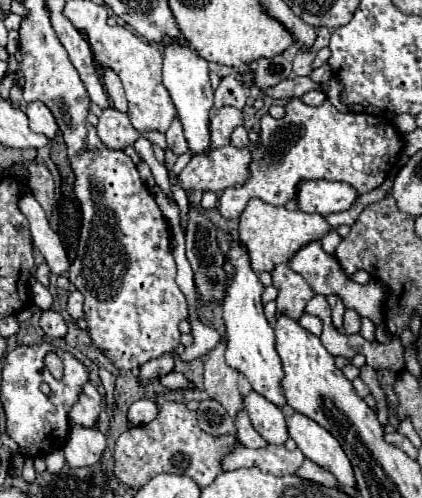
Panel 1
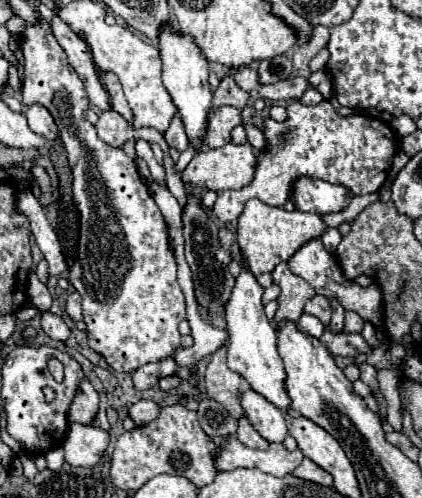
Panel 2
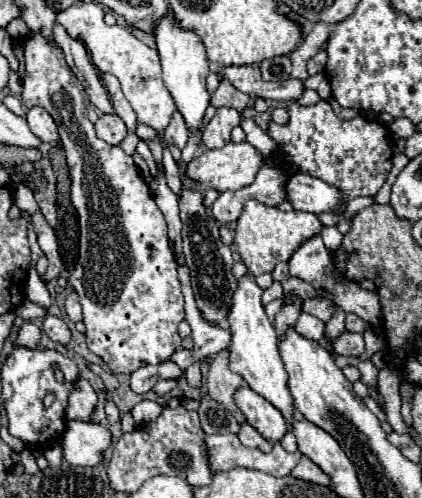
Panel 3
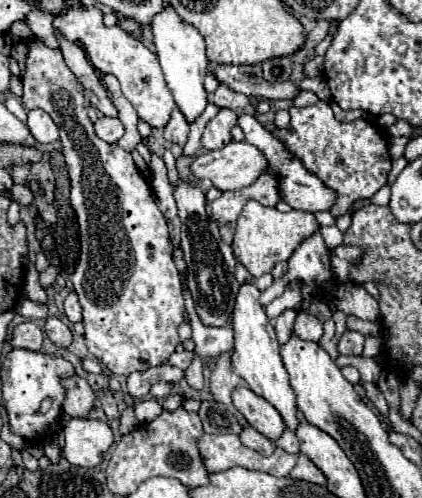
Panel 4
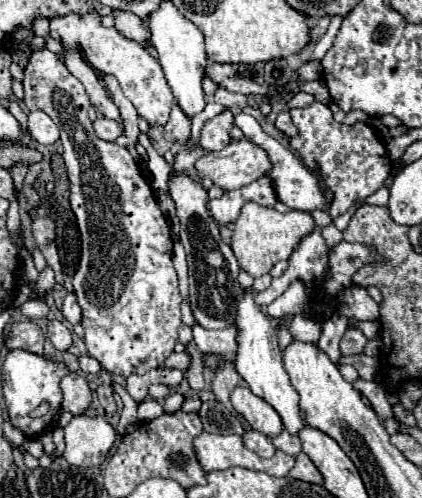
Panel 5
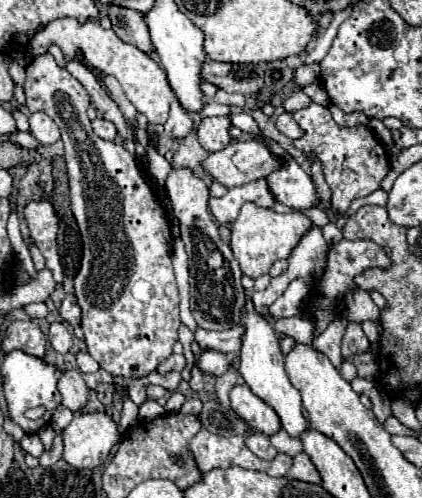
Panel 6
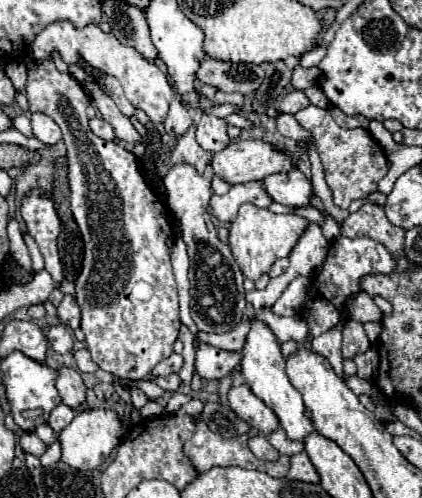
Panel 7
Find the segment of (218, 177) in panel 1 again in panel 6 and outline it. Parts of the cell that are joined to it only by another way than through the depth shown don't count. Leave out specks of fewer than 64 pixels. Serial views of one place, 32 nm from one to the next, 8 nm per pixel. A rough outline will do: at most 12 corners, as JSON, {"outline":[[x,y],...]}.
{"outline":[[232,140],[200,166],[236,188],[266,178],[280,162],[256,140]]}

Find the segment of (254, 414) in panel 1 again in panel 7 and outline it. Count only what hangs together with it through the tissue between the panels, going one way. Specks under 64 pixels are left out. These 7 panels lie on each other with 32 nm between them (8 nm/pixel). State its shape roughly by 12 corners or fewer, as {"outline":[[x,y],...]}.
{"outline":[[248,384],[232,386],[230,408],[262,434],[280,426],[278,416]]}

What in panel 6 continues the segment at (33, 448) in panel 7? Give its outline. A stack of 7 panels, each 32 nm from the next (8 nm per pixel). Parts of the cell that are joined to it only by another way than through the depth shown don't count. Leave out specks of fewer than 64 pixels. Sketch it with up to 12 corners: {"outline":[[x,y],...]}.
{"outline":[[36,434],[22,438],[20,446],[39,458],[45,451]]}

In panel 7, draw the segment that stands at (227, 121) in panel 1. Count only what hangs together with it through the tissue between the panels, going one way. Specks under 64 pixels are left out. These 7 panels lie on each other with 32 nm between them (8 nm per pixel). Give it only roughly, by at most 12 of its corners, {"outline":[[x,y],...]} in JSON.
{"outline":[[202,114],[196,140],[208,152],[228,146],[226,120]]}

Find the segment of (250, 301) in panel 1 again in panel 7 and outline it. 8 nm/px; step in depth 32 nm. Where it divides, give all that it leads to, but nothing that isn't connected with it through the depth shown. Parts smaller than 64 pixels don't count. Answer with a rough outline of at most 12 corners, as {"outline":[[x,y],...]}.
{"outline":[[250,320],[240,372],[290,440],[314,432],[274,332]]}

